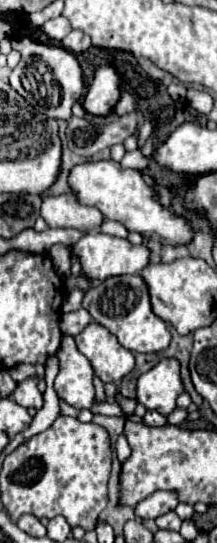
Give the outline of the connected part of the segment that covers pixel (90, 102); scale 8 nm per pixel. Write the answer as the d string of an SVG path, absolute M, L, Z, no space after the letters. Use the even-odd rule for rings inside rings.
M98 67L82 107L92 115L108 115L118 99L120 99L120 91L114 91L114 69Z

